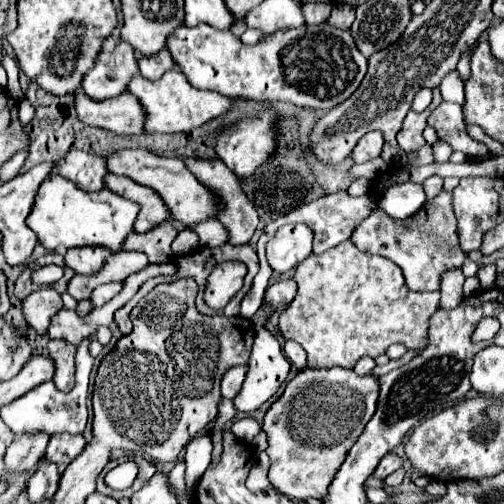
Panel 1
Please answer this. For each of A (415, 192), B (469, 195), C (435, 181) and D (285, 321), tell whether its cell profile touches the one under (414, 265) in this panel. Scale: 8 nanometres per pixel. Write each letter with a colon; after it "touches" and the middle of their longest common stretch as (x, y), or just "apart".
A: touches (400, 218)
B: touches (457, 225)
C: touches (436, 195)
D: touches (392, 262)

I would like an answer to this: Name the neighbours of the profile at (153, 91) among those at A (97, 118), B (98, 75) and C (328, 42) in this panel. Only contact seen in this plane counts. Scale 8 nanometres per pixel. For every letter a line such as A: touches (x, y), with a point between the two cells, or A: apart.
A: touches (140, 106)
B: touches (128, 81)
C: touches (199, 88)

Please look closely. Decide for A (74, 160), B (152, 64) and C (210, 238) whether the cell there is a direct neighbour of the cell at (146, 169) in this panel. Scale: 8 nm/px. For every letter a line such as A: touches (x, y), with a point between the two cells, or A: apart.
A: touches (106, 165)
B: apart
C: touches (202, 220)

